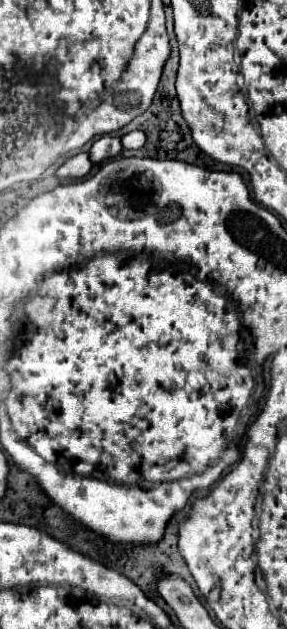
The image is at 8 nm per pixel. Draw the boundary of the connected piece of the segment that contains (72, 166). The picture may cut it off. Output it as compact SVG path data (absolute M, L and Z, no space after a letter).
M78 153L74 157L70 157L66 163L62 163L56 171L56 177L84 177L88 171L92 169L92 163L90 163L90 157L88 153Z

